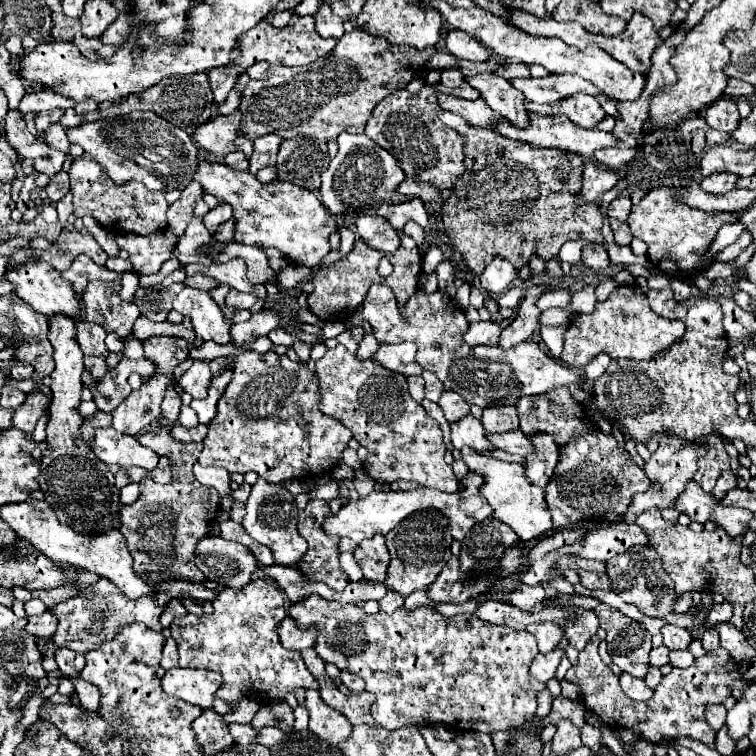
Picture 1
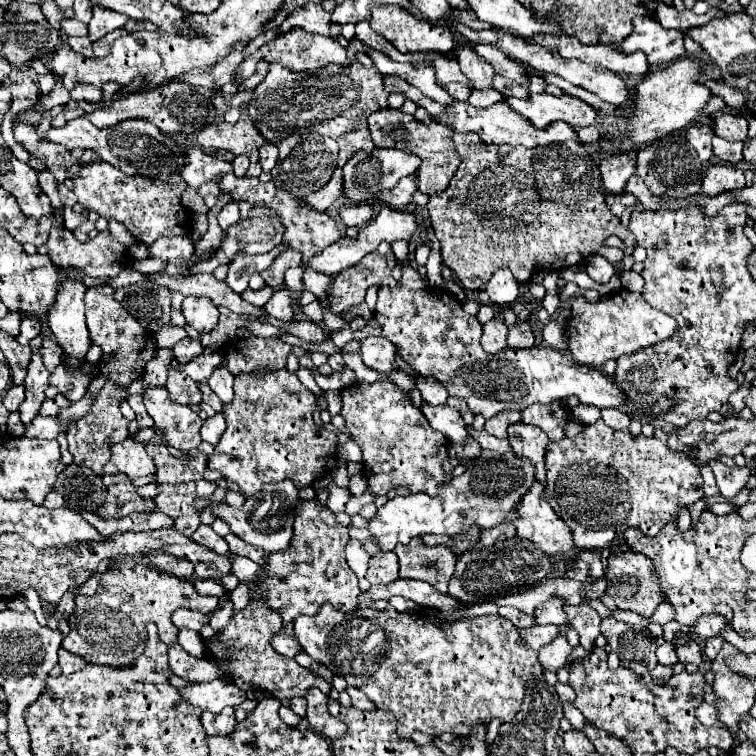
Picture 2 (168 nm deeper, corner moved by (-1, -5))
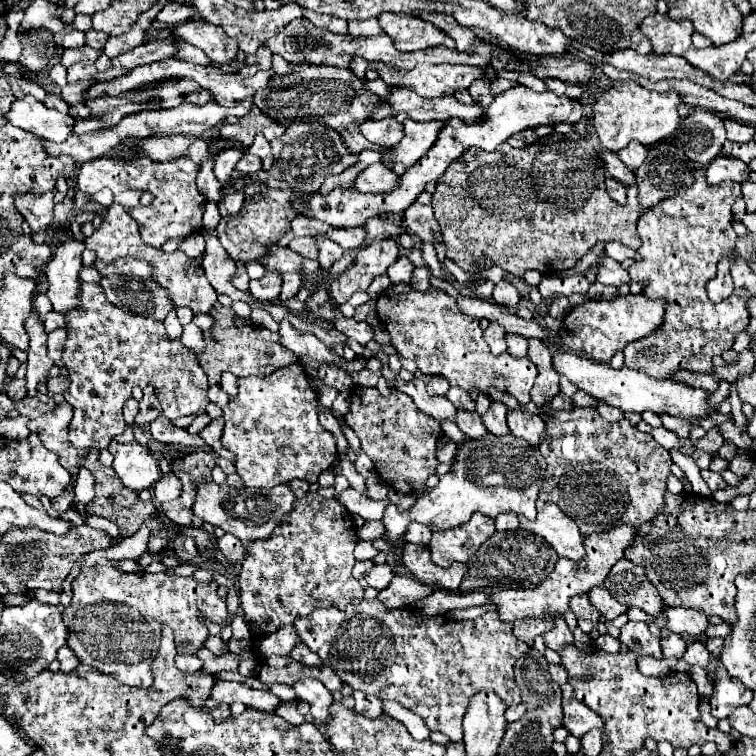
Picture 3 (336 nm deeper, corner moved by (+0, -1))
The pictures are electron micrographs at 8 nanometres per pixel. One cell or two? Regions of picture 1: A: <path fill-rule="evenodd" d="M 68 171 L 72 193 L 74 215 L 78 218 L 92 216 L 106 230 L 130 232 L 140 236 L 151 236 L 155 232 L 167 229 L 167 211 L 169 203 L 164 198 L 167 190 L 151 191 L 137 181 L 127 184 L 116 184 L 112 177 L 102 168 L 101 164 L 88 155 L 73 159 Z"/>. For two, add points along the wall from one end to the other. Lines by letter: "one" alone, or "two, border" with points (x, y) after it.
A: one

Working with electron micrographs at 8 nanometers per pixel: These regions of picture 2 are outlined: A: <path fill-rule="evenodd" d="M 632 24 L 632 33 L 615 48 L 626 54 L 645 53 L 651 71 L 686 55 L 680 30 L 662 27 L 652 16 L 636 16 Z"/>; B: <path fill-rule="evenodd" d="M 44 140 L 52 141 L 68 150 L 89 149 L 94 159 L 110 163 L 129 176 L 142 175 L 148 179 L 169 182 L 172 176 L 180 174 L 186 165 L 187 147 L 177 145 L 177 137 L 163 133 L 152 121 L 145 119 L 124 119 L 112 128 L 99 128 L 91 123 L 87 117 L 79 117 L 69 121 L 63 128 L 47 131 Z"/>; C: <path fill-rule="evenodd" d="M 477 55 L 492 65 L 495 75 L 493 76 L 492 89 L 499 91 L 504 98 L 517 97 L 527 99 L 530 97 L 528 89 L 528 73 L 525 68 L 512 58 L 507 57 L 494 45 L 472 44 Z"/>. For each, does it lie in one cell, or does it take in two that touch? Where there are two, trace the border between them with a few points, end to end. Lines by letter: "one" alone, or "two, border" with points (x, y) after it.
A: one
B: one
C: two, border (495, 74), (503, 74), (525, 87)

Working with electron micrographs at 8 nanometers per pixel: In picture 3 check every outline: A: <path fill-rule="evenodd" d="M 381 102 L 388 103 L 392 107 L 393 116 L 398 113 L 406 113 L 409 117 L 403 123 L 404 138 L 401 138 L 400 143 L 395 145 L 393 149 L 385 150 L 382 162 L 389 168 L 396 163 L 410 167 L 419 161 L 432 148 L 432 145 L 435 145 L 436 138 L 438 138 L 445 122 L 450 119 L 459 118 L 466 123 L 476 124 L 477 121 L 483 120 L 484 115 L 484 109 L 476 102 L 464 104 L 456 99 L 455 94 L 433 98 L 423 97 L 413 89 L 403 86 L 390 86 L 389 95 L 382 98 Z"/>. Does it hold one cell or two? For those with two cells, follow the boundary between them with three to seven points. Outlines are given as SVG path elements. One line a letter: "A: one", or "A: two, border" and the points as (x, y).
A: two, border (409, 118), (418, 121), (433, 119), (445, 121)

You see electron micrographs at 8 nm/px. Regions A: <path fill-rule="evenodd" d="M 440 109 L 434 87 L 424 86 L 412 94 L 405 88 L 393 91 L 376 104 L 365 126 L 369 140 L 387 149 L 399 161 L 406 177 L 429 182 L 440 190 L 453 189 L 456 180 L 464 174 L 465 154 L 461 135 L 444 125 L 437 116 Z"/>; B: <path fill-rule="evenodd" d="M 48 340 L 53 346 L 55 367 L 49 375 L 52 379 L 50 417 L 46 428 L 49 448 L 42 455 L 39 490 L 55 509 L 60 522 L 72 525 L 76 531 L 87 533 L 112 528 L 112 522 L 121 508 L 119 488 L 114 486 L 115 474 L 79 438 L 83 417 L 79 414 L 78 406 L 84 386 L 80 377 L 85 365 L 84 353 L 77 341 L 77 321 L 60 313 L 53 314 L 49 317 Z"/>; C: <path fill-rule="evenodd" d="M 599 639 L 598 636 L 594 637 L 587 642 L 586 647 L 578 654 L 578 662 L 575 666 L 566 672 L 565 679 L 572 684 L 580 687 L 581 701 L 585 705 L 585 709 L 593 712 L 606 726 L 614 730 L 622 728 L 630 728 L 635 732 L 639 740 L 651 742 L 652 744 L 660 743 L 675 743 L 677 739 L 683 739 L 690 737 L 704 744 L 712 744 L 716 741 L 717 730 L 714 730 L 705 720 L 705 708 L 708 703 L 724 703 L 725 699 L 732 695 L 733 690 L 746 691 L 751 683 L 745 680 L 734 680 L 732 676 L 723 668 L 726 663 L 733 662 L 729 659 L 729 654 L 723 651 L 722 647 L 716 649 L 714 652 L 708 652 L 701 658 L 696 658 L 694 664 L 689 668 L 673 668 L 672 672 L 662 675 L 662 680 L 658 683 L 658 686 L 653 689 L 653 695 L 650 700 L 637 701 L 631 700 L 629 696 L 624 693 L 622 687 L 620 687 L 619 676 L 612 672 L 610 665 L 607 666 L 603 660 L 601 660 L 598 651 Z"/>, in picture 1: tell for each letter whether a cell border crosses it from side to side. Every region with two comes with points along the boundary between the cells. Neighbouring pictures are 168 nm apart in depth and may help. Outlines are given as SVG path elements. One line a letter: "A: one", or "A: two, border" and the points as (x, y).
A: one
B: one
C: one

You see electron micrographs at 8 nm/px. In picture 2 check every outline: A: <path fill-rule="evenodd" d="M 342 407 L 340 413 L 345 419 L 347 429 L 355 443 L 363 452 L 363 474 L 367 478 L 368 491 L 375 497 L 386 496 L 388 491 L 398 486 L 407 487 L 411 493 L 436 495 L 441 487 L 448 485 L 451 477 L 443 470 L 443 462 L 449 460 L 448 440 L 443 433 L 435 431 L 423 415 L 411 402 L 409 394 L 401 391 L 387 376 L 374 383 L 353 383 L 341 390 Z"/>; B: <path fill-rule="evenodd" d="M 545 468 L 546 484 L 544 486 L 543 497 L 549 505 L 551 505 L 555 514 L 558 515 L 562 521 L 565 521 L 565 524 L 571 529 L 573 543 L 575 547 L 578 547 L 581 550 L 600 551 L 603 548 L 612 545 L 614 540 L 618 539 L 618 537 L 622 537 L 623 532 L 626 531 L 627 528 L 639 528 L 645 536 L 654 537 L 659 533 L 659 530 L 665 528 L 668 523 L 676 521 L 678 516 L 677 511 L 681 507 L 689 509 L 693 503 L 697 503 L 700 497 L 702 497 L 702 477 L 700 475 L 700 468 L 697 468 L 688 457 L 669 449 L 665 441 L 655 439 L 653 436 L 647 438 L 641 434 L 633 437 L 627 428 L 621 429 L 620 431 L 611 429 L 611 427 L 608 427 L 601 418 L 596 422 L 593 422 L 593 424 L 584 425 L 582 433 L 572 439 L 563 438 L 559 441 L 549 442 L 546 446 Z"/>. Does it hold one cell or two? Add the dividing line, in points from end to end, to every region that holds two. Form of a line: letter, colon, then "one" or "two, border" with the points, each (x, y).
A: one
B: one

